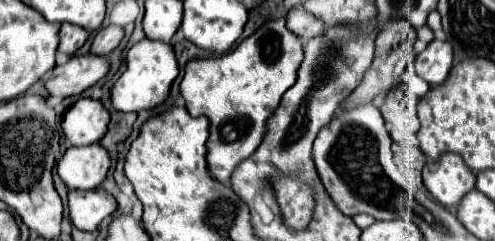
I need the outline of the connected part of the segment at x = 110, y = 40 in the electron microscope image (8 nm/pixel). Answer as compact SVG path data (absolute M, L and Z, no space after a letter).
M108 25L108 27L98 31L90 51L96 53L96 55L108 55L108 53L112 53L120 45L122 39L124 39L124 27Z

